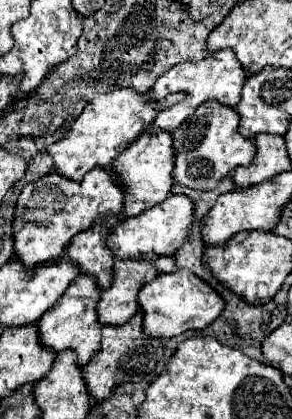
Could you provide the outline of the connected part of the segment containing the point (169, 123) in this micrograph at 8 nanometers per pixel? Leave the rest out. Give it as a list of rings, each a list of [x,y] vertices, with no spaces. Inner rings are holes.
[[[227,49],[217,51],[217,53],[205,57],[205,59],[199,61],[199,63],[179,63],[179,65],[171,67],[165,75],[161,75],[161,77],[155,81],[155,85],[151,87],[151,91],[149,91],[145,97],[153,99],[153,101],[159,101],[159,99],[167,97],[169,93],[185,93],[185,101],[173,105],[173,107],[167,109],[167,111],[161,111],[161,113],[157,115],[157,119],[153,121],[153,127],[149,127],[149,131],[151,131],[151,133],[157,131],[157,129],[161,129],[161,131],[173,131],[173,129],[179,127],[189,115],[193,115],[195,109],[197,109],[201,103],[205,103],[205,101],[209,101],[209,99],[215,99],[215,101],[219,101],[219,103],[223,103],[223,105],[229,105],[229,107],[235,107],[235,105],[239,103],[239,99],[241,99],[241,89],[243,89],[245,79],[247,79],[247,75],[245,75],[241,63],[237,61],[235,53],[233,53],[233,51],[227,51]]]

